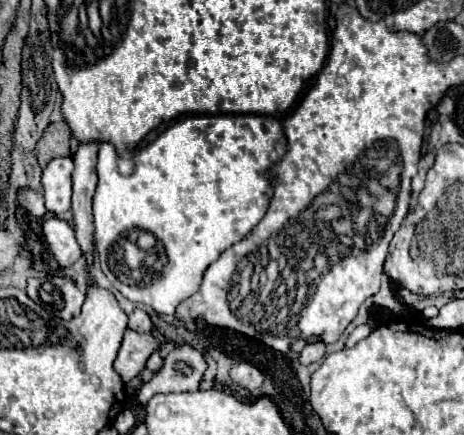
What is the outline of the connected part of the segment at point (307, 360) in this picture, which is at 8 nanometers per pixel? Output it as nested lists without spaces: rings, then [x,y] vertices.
[[[315,341],[315,343],[307,343],[305,349],[301,351],[299,361],[303,365],[311,365],[315,361],[321,361],[325,357],[325,343],[323,341]]]

